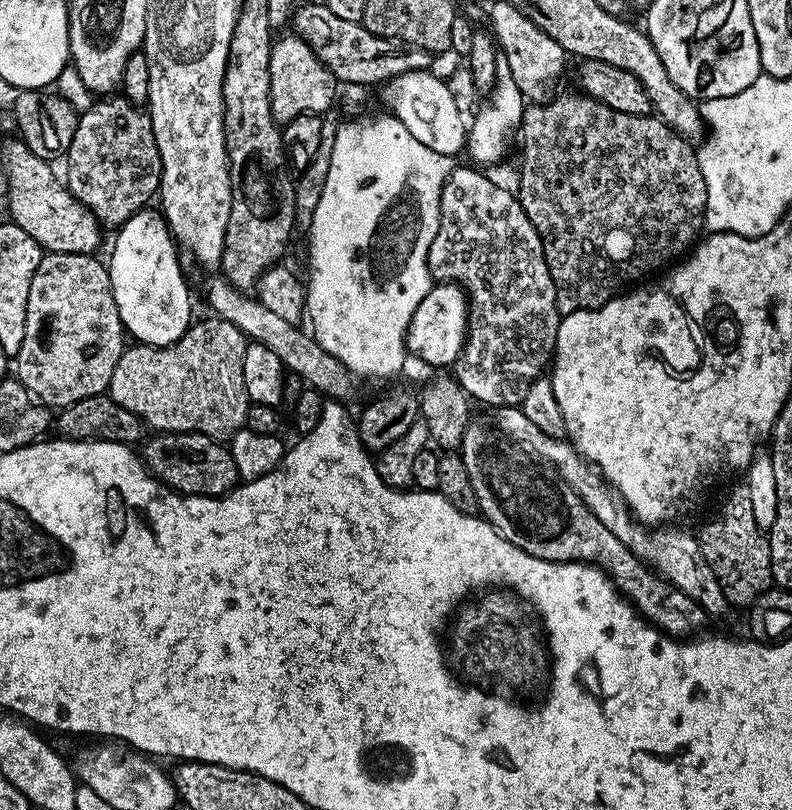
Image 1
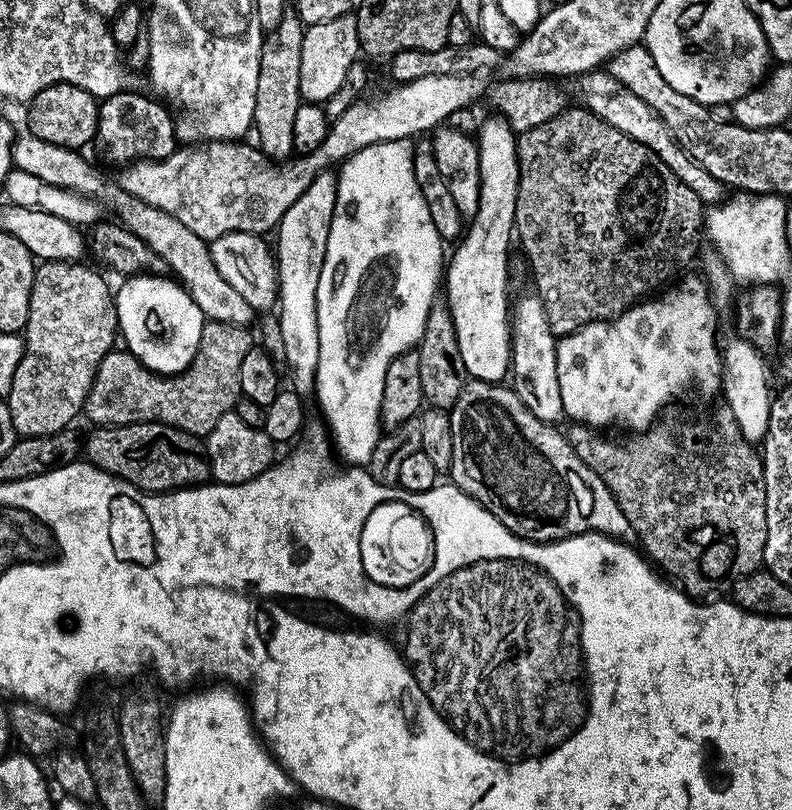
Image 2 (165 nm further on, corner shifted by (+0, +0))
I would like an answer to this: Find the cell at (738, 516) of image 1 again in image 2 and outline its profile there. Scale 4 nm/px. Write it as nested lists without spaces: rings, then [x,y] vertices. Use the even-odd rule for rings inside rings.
[[[720,406],[717,412],[692,412],[689,416],[668,416],[657,419],[651,428],[644,429],[629,435],[629,440],[607,440],[603,431],[589,428],[587,424],[573,423],[572,429],[567,429],[566,435],[572,449],[576,451],[576,456],[590,470],[594,470],[606,482],[606,486],[612,492],[614,499],[620,503],[620,509],[625,512],[632,526],[635,535],[640,535],[640,540],[644,543],[643,551],[647,559],[653,565],[659,566],[683,591],[693,598],[708,598],[719,588],[727,589],[729,585],[740,579],[740,577],[757,571],[764,562],[764,547],[766,546],[766,482],[764,481],[764,462],[759,451],[754,449],[753,441],[747,440],[738,430],[738,422],[734,414],[726,406]]]

